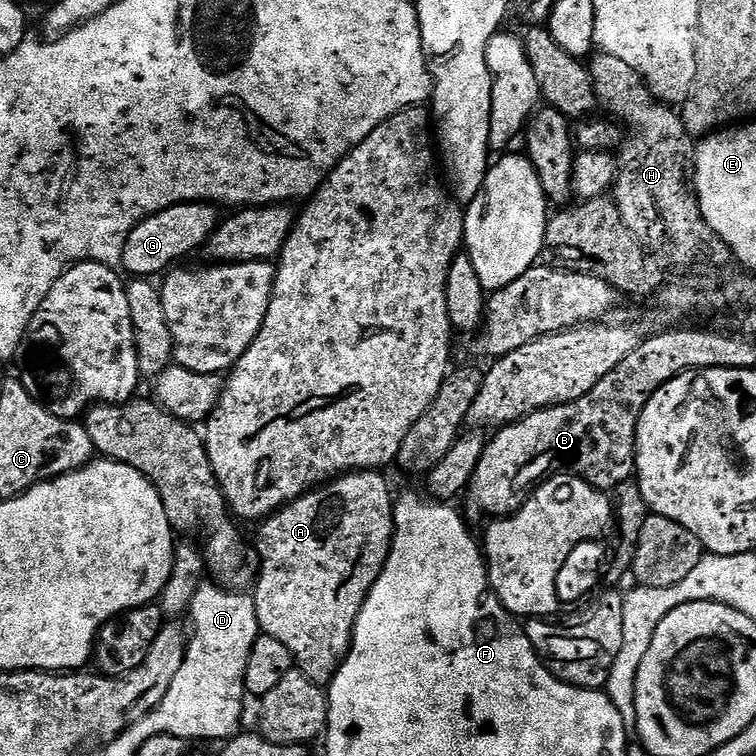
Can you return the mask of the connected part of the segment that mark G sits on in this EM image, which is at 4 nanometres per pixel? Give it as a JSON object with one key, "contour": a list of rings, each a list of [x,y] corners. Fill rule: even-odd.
{"contour":[[[211,202],[175,204],[161,212],[155,212],[132,227],[124,240],[120,264],[123,271],[132,278],[156,278],[179,265],[183,256],[191,254],[195,248],[207,245],[209,237],[222,222],[221,209]]]}

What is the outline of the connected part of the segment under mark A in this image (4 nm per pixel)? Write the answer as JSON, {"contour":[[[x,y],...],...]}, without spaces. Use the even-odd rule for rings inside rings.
{"contour":[[[376,470],[350,472],[338,476],[335,480],[306,493],[304,496],[298,497],[292,503],[285,504],[279,512],[272,513],[259,525],[261,528],[260,533],[256,536],[256,556],[260,559],[260,573],[257,576],[255,573],[254,576],[254,588],[256,584],[254,599],[256,601],[256,613],[258,614],[261,633],[270,638],[278,638],[278,642],[282,642],[282,646],[286,646],[286,650],[290,650],[295,667],[299,672],[306,674],[306,678],[310,678],[310,682],[321,686],[327,686],[332,683],[332,679],[336,677],[337,670],[343,666],[344,660],[348,656],[348,651],[352,649],[352,631],[356,629],[356,619],[366,602],[366,598],[370,594],[370,590],[374,586],[374,582],[382,574],[384,563],[388,560],[388,552],[392,548],[394,492],[392,496],[387,482],[380,476],[383,475]]]}

